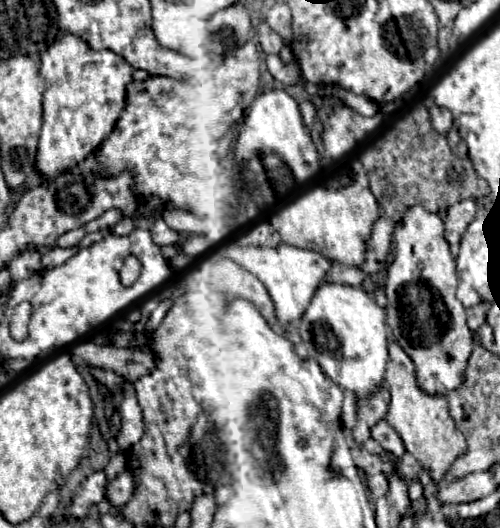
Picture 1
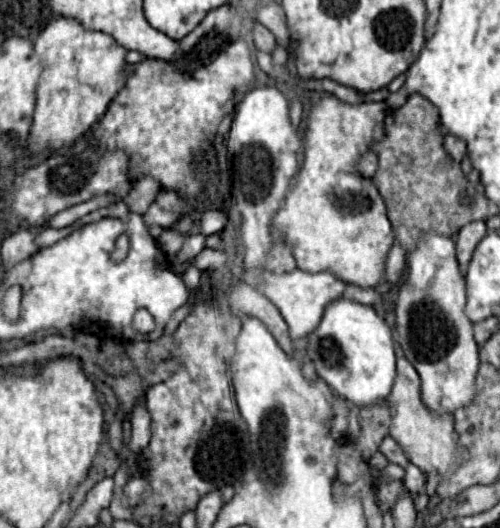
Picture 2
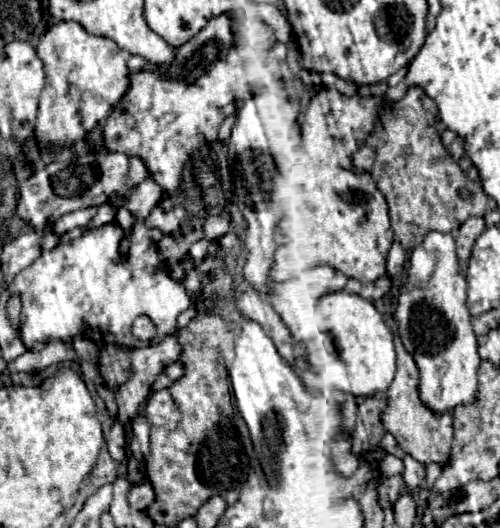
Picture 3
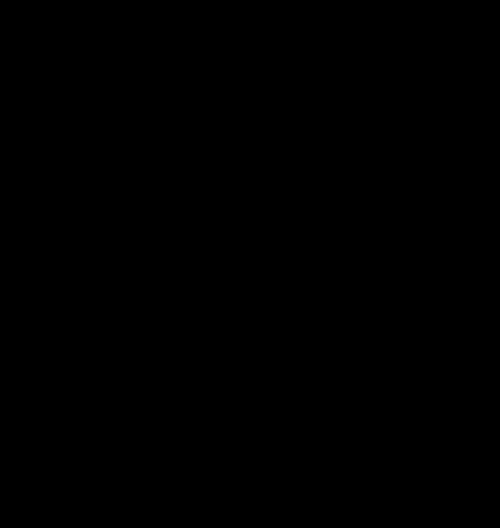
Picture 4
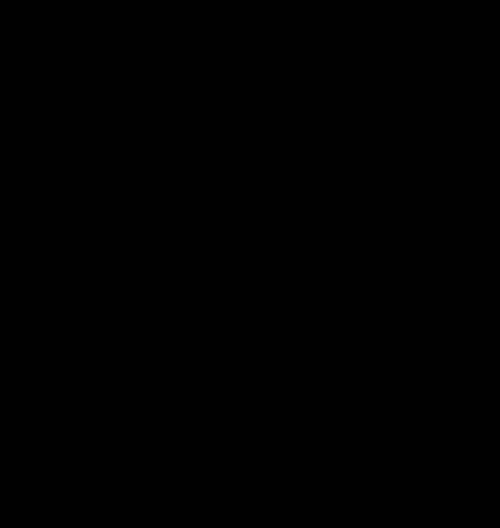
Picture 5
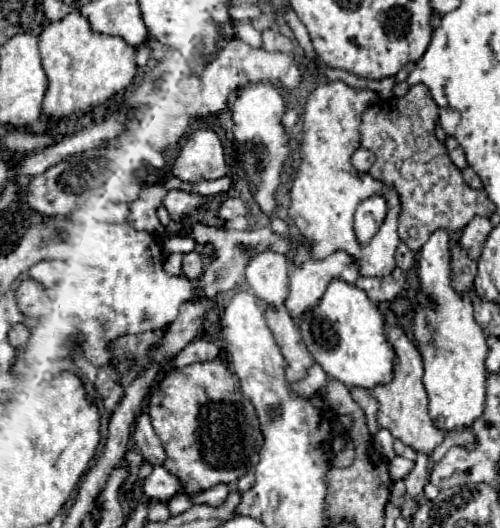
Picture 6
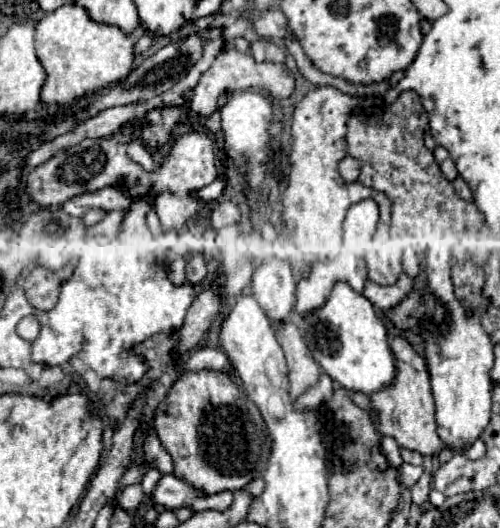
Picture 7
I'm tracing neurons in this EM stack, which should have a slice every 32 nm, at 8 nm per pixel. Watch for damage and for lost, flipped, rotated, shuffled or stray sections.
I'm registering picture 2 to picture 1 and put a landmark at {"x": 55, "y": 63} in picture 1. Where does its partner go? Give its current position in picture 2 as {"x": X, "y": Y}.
{"x": 47, "y": 47}

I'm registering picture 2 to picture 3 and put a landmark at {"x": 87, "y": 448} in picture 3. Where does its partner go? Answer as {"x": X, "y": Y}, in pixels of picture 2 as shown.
{"x": 86, "y": 442}

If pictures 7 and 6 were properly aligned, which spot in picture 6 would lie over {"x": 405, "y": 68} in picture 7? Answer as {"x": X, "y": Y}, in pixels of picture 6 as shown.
{"x": 416, "y": 61}

